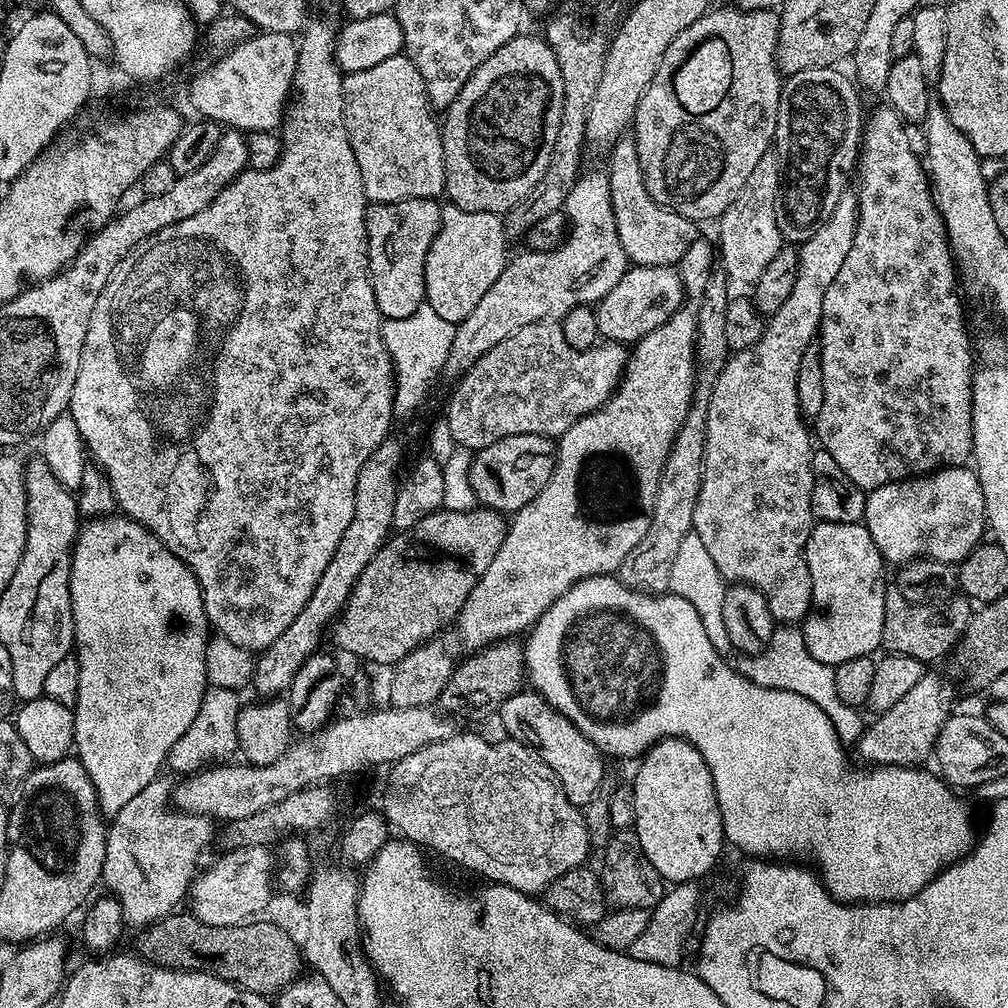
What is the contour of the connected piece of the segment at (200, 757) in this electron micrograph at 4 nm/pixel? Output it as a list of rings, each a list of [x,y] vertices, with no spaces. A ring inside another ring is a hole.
[[[209,687],[202,698],[202,706],[198,706],[198,714],[186,734],[170,746],[167,767],[173,773],[194,774],[213,762],[224,762],[229,759],[231,752],[237,751],[238,745],[238,714],[242,707],[242,700],[234,689]],[[176,771],[176,772],[175,772]]]

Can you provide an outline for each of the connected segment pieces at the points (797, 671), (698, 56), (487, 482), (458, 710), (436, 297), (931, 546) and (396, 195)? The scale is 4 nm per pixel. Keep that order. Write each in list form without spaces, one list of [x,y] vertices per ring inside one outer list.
[[[780,626],[772,633],[770,641],[762,652],[747,657],[743,661],[742,671],[748,679],[758,686],[766,686],[774,690],[790,690],[794,694],[802,694],[802,698],[810,698],[814,706],[822,706],[826,718],[834,726],[838,738],[846,746],[854,746],[862,738],[866,727],[861,709],[846,706],[842,698],[838,698],[838,686],[834,682],[835,667],[826,662],[818,662],[810,650],[806,650],[803,631],[796,626]]]
[[[735,6],[729,8],[713,7],[705,12],[698,22],[686,26],[670,42],[658,70],[654,74],[654,82],[642,94],[638,102],[636,119],[634,121],[634,135],[638,146],[638,162],[642,162],[642,178],[646,182],[646,190],[650,190],[650,198],[686,218],[703,222],[703,220],[719,221],[724,211],[738,198],[738,194],[746,186],[746,178],[754,171],[754,166],[762,162],[762,154],[766,154],[773,147],[776,139],[776,119],[778,118],[778,106],[780,105],[780,89],[782,87],[782,73],[776,67],[776,39],[780,29],[780,13],[771,8],[750,8],[743,9]]]
[[[514,434],[510,438],[502,438],[498,442],[490,442],[490,446],[479,449],[468,468],[468,484],[477,496],[479,503],[486,508],[493,508],[501,514],[514,514],[526,506],[550,482],[550,474],[556,465],[558,444],[553,437],[538,434]]]
[[[519,639],[498,640],[489,648],[481,648],[480,651],[463,658],[465,660],[457,663],[450,682],[446,682],[446,690],[442,690],[438,701],[439,711],[449,717],[499,713],[502,702],[506,702],[506,698],[510,698],[515,692],[521,691],[525,683],[524,646]]]
[[[445,203],[440,210],[440,229],[430,246],[430,254],[426,254],[426,274],[424,275],[424,299],[427,304],[434,306],[440,317],[446,322],[461,324],[478,306],[478,302],[494,286],[498,274],[502,274],[504,265],[510,259],[508,252],[509,237],[506,235],[506,224],[495,212],[479,212],[478,210],[462,210],[457,204]]]
[[[968,466],[942,468],[931,474],[921,474],[915,478],[871,489],[864,501],[862,523],[870,530],[874,546],[878,546],[885,561],[893,566],[909,564],[911,560],[937,560],[956,566],[967,558],[986,536],[982,490],[975,471]]]
[[[401,54],[370,66],[370,70],[358,70],[344,76],[344,121],[358,158],[358,170],[362,170],[364,197],[374,204],[398,202],[406,198],[426,198],[436,200],[445,195],[444,151],[442,150],[441,121],[431,104],[428,103],[426,86],[422,74]]]

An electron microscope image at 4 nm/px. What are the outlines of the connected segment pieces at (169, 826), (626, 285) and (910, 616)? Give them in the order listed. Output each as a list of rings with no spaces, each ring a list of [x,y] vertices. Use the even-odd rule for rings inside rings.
[[[168,774],[156,776],[150,786],[122,810],[118,810],[116,816],[111,817],[107,825],[108,841],[106,842],[106,858],[104,859],[104,874],[102,884],[111,895],[116,897],[117,902],[122,906],[122,914],[129,925],[147,926],[156,923],[163,916],[170,916],[177,911],[180,899],[189,895],[192,881],[197,875],[198,867],[196,863],[200,860],[200,848],[207,846],[208,842],[214,838],[214,821],[210,816],[191,816],[188,812],[181,812],[175,807],[170,806],[172,793],[174,791],[173,777]]]
[[[632,266],[622,274],[618,286],[610,294],[602,297],[595,305],[596,321],[600,336],[605,341],[635,345],[650,330],[662,326],[685,303],[684,283],[675,267],[666,266]]]
[[[892,590],[884,598],[882,648],[888,654],[906,654],[925,662],[940,660],[960,643],[960,637],[972,621],[974,608],[967,596],[956,594],[947,602],[911,604],[899,590]]]

